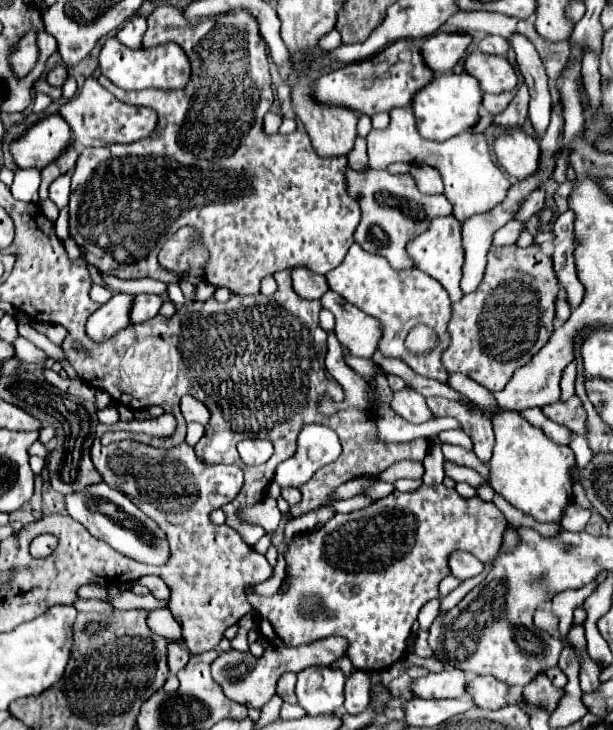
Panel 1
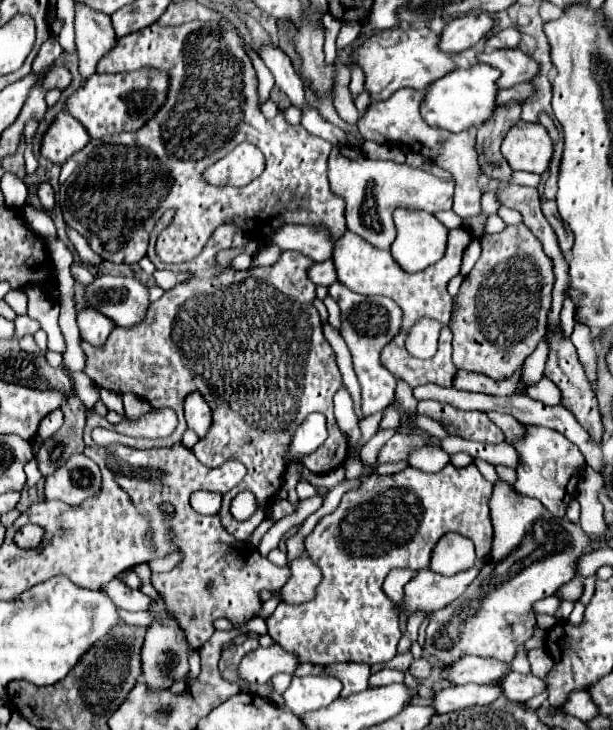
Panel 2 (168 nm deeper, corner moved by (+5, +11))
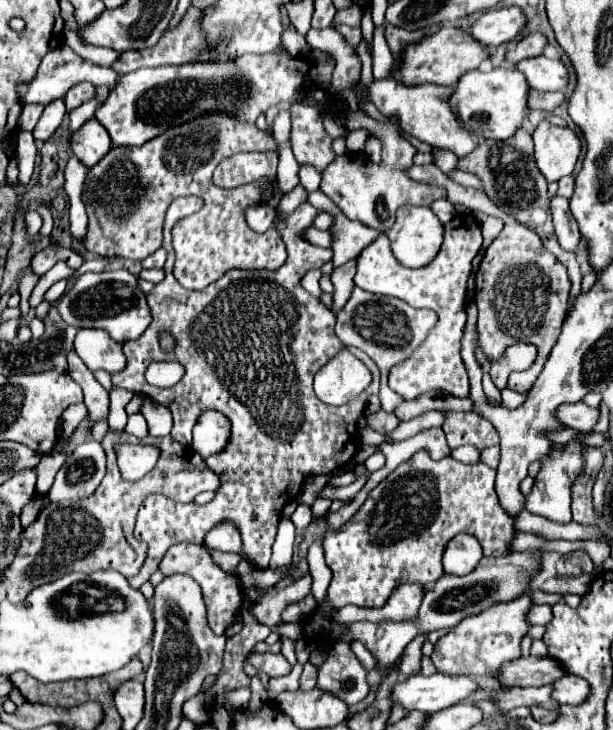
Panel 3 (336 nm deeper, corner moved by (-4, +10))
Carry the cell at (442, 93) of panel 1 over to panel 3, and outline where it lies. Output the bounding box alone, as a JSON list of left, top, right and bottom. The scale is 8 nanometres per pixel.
[450,69,528,141]

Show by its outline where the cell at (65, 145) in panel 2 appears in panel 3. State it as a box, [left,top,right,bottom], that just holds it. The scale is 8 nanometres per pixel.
[72,119,112,167]

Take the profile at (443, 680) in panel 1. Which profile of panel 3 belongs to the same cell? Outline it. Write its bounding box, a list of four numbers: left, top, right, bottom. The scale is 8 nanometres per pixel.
[500,657,566,687]

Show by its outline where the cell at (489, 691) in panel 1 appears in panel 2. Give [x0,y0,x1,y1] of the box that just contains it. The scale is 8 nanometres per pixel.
[497,672,545,702]

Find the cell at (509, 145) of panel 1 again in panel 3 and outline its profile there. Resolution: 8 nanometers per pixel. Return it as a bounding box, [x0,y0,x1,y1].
[534,121,582,183]

